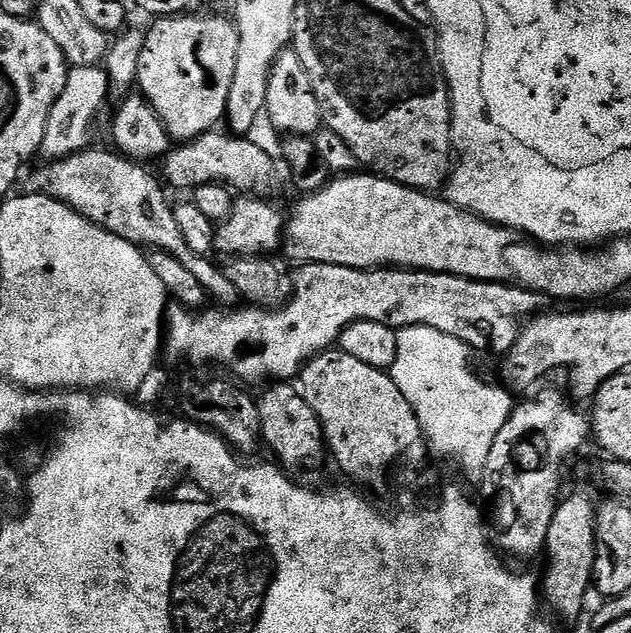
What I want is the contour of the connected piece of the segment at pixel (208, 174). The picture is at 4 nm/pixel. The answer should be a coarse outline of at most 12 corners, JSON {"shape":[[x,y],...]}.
{"shape":[[207,131],[171,148],[165,182],[221,183],[262,197],[273,157],[248,137]]}

